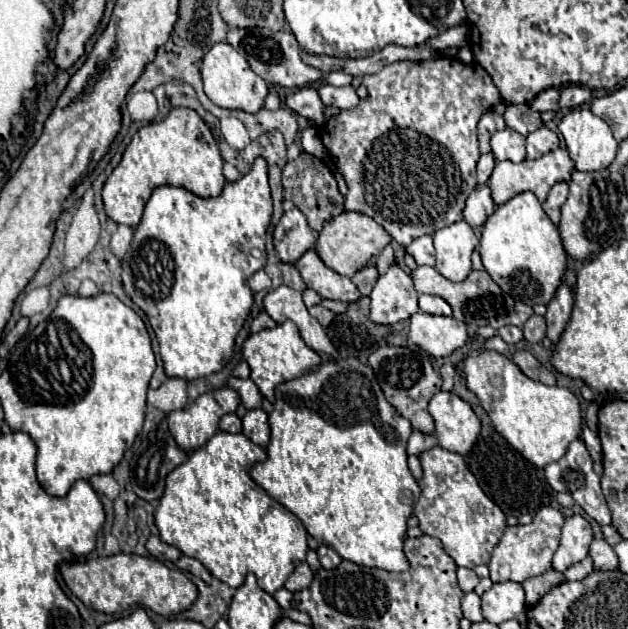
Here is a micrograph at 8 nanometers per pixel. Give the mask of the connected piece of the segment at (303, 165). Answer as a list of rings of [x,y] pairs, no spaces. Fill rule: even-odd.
[[[302,153],[298,159],[286,163],[286,169],[282,173],[282,185],[284,185],[286,197],[306,215],[310,227],[316,233],[322,231],[322,225],[326,221],[334,219],[336,215],[340,215],[344,211],[344,197],[338,191],[334,175],[330,173],[330,169],[326,167],[324,161],[308,155],[308,153]]]

